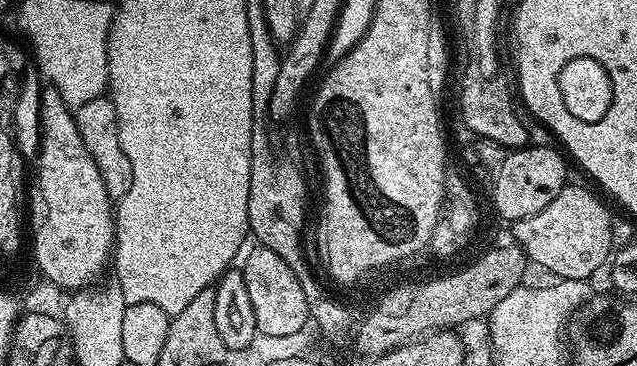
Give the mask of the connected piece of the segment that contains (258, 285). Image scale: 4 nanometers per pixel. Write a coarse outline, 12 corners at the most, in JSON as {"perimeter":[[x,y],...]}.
{"perimeter":[[274,249],[243,256],[261,336],[288,339],[310,316],[294,269]]}

